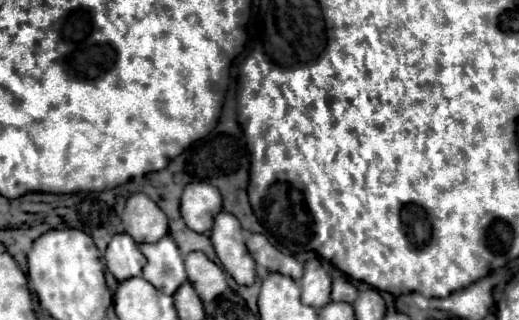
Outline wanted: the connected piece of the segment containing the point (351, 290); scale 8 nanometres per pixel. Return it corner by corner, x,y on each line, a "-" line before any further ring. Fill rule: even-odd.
340,276
334,280
334,286
332,286
332,300
334,302
348,302
352,304
358,296
358,290
356,286
350,282
350,278
346,276

